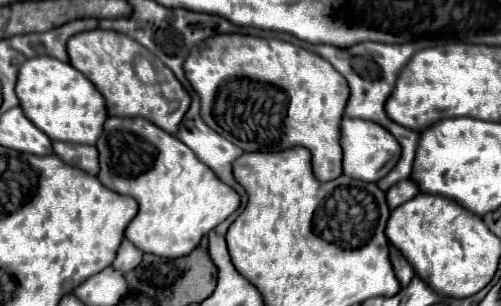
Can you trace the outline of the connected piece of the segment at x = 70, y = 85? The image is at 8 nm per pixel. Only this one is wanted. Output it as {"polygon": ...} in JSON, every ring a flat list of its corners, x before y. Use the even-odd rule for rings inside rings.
{"polygon":[[34,57,20,67,16,95,26,117,44,131,52,141,74,141,96,145,102,125,108,119,106,103,90,79,86,79,70,63,54,57]]}

